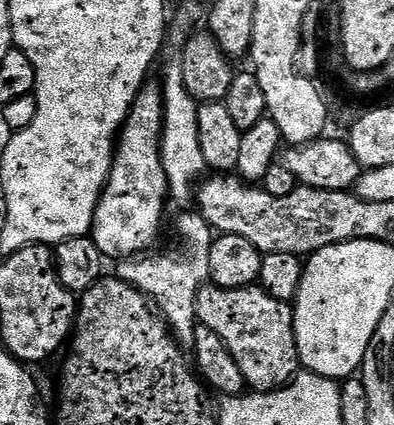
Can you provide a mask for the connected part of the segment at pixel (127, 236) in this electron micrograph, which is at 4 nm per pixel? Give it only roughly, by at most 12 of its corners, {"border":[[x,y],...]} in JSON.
{"border":[[147,81],[117,133],[92,237],[107,259],[153,251],[170,188],[165,100]]}

